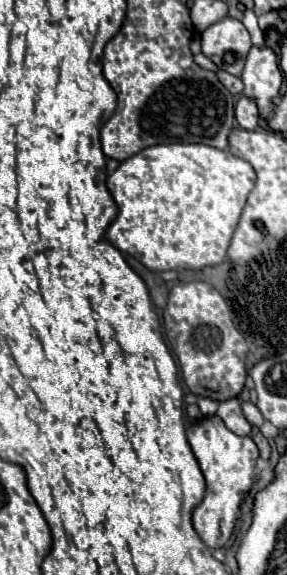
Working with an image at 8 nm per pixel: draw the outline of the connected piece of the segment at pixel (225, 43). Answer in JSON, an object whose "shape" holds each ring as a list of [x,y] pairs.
{"shape":[[[224,18],[202,32],[202,52],[220,70],[226,70],[234,76],[242,74],[250,48],[252,44],[248,30],[234,18]]]}

